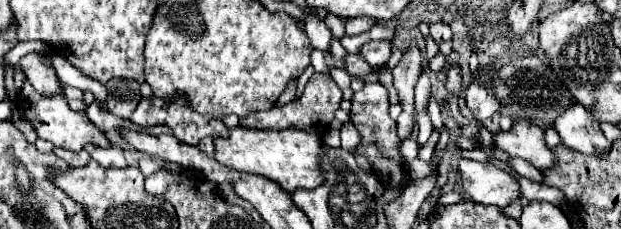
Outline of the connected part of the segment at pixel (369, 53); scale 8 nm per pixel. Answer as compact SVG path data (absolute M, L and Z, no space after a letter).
M371 41L365 43L359 51L359 55L369 63L369 65L385 65L389 55L391 55L391 47L387 41Z

